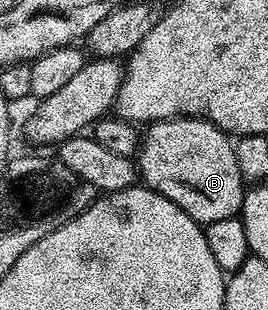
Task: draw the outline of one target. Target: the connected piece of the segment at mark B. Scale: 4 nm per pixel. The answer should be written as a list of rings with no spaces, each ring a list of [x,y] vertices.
[[[197,115],[160,119],[149,124],[141,136],[136,170],[145,186],[168,197],[197,223],[233,219],[241,212],[246,196],[234,145],[235,140],[215,123]]]

